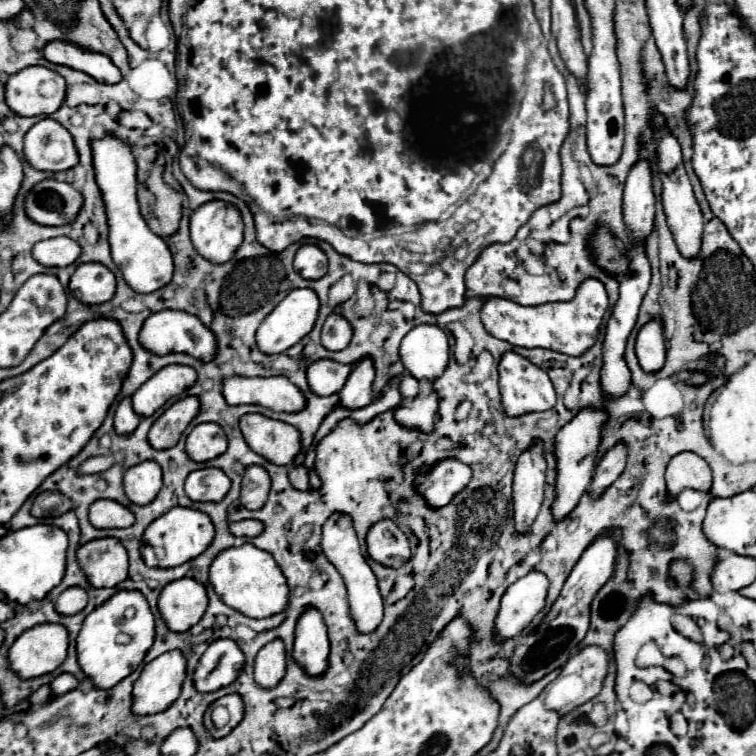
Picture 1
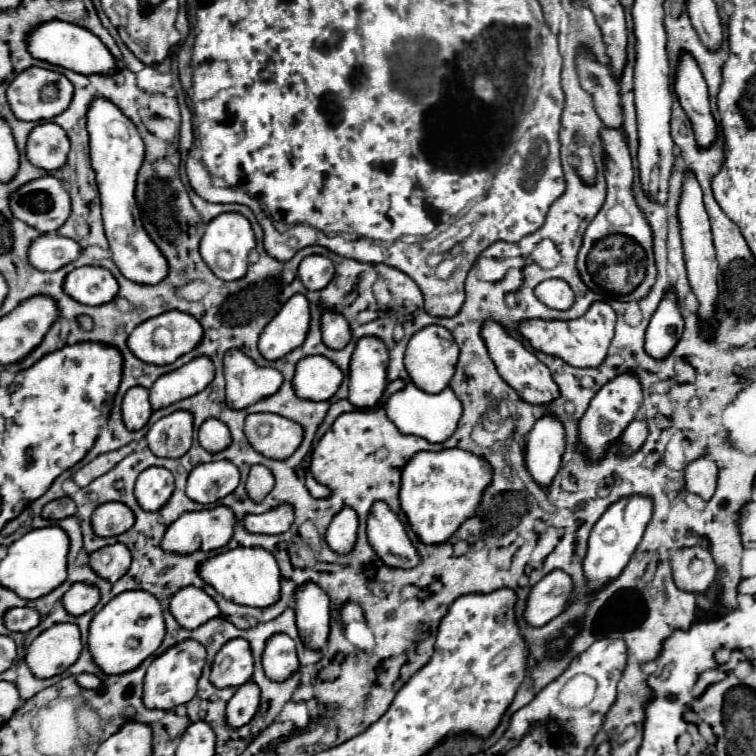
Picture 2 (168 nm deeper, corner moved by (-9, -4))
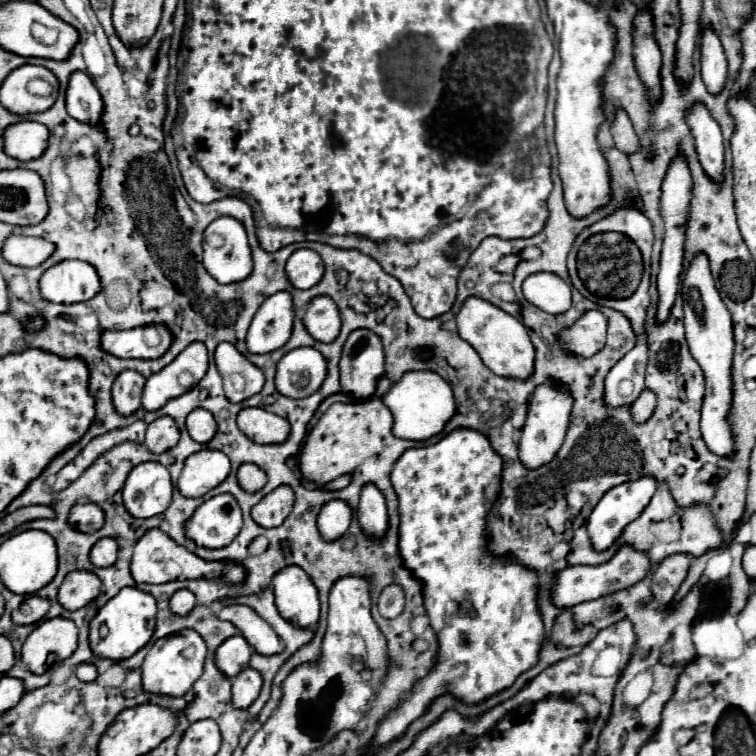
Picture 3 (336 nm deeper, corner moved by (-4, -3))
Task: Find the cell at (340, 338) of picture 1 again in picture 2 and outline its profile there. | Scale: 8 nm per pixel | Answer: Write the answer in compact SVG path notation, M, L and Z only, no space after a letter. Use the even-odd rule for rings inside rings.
M324 311L320 315L320 331L322 331L322 341L330 349L342 349L352 335L344 315L336 311Z

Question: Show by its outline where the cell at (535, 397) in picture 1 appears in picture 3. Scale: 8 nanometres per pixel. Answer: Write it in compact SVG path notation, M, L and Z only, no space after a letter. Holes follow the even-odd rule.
M471 296L465 300L465 304L457 314L457 328L459 328L459 336L477 350L483 364L493 374L503 378L515 378L515 380L531 378L535 366L535 348L527 336L525 326L517 318L513 318L511 314L503 312L501 308L481 298Z

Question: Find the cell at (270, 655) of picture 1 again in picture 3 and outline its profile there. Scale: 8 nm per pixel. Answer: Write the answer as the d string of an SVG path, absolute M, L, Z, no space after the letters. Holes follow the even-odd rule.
M227 606L219 612L221 620L229 620L233 622L239 632L243 634L243 638L255 648L255 652L259 652L261 656L273 656L283 652L283 642L281 638L275 634L275 630L263 620L259 618L251 608L247 606Z

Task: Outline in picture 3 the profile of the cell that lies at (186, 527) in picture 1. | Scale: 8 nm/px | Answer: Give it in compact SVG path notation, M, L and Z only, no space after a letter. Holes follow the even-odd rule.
M231 494L205 500L185 522L185 536L197 546L223 548L231 544L243 524L241 508Z

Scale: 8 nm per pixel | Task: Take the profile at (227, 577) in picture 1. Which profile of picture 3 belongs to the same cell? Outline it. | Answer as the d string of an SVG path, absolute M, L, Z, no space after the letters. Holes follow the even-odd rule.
M149 530L137 544L131 558L131 574L135 582L149 582L149 584L163 584L169 580L195 580L195 578L207 578L207 580L221 580L227 584L243 584L247 578L247 570L243 564L233 560L203 560L197 554L189 552L183 546L177 546L169 536L165 536L161 530Z

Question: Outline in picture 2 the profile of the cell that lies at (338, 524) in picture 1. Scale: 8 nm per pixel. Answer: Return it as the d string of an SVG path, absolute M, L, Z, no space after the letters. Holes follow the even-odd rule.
M342 507L342 511L334 515L330 527L326 529L326 543L336 553L348 553L356 543L356 529L358 529L358 517L354 509Z

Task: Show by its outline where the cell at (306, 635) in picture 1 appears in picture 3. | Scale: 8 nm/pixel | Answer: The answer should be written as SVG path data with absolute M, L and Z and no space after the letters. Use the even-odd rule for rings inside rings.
M287 566L273 578L275 604L281 616L299 626L311 628L319 620L319 594L311 578L299 566Z

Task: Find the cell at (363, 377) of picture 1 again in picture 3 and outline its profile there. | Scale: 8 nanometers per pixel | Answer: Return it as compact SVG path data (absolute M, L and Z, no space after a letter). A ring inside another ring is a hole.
M355 330L349 334L343 356L341 356L341 392L349 396L351 400L367 400L375 394L377 382L385 372L385 360L383 360L383 344L379 336L371 330Z

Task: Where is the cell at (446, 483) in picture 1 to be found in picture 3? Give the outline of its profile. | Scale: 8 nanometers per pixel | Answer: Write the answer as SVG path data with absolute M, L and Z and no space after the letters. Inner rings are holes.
M453 430L437 444L425 448L409 448L401 454L391 470L391 484L399 498L399 550L405 566L423 580L425 608L431 628L441 648L441 660L433 666L423 682L415 682L409 698L389 710L371 740L371 746L383 746L401 738L409 724L423 716L431 702L451 694L467 706L477 706L487 698L507 690L513 682L537 664L539 646L543 642L543 622L537 610L537 574L519 566L513 558L491 558L485 544L485 514L497 498L501 482L501 456L493 452L489 440L475 430Z

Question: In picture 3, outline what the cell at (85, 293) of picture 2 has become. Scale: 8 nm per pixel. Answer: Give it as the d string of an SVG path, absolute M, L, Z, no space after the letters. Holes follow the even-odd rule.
M65 260L51 266L41 276L41 294L49 302L75 304L85 302L101 292L97 270L81 260Z

